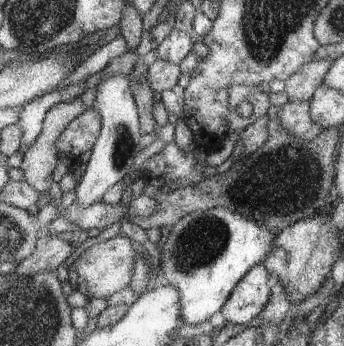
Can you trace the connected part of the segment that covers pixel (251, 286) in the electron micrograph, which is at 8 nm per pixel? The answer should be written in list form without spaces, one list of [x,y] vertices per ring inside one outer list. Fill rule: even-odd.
[[[264,264],[252,267],[220,310],[232,324],[247,324],[264,310],[266,300],[270,300],[268,272]]]

